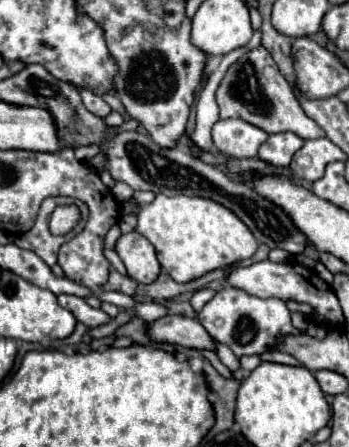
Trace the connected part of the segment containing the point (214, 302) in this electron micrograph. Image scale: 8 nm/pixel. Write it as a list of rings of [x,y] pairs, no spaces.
[[[226,286],[224,290],[220,290],[202,308],[202,312],[198,314],[198,320],[212,338],[226,344],[236,356],[262,354],[272,348],[276,336],[298,334],[298,330],[292,328],[290,324],[290,310],[282,300],[276,300],[276,298],[262,300],[234,286]]]

